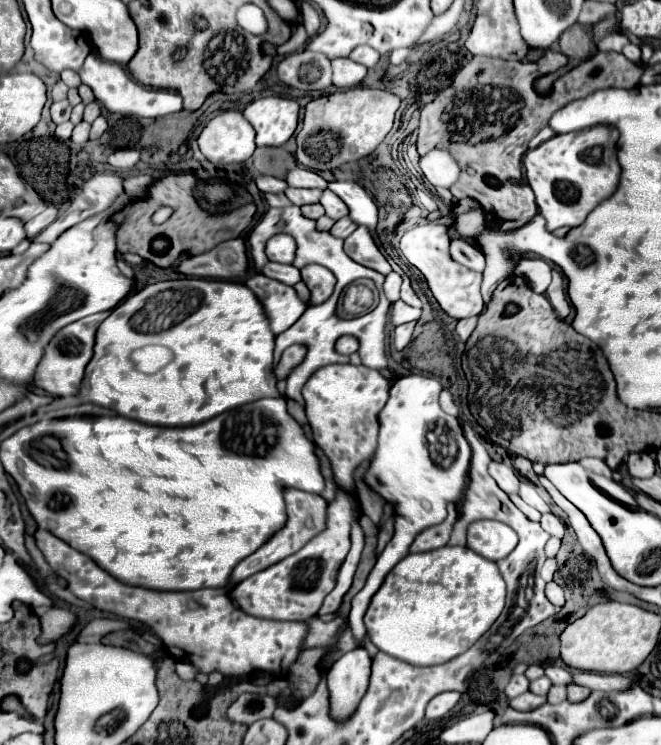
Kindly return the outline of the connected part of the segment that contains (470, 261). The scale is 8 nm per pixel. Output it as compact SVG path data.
M465 237L451 239L451 257L457 263L461 263L473 271L483 271L483 267L485 267L483 253L479 251L479 247L473 241L469 241Z

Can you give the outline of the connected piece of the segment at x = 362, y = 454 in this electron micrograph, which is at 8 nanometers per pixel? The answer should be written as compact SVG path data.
M352 364L325 365L325 367L317 369L303 387L303 397L307 401L305 411L307 411L307 419L309 419L313 435L315 435L315 443L319 447L323 447L325 455L331 459L333 473L337 473L337 481L345 489L351 489L355 485L353 483L353 471L357 469L357 465L361 465L365 459L371 459L371 455L377 449L379 411L387 403L389 387L391 387L391 383L383 375L379 375L379 371L369 369L364 365L355 366Z

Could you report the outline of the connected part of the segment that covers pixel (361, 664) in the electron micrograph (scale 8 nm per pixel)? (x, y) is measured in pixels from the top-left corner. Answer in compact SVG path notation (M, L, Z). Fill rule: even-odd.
M365 649L343 653L327 671L327 689L331 703L331 719L343 723L357 711L367 693L371 677L371 657Z

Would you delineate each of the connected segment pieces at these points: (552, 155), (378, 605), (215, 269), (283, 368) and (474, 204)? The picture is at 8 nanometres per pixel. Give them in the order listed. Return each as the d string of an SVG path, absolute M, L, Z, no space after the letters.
M595 125L583 131L555 135L537 149L527 151L523 159L525 177L549 231L581 225L603 199L613 195L621 173L617 163L617 137L619 133L613 125Z
M451 547L429 553L415 553L401 559L385 577L381 589L373 595L365 613L367 635L383 653L407 661L411 665L441 665L457 655L465 653L477 643L481 635L489 631L505 605L505 581L497 569L497 563L487 561L469 547Z
M241 237L223 241L215 249L197 257L189 257L179 265L183 275L205 279L241 279L247 275L247 269L247 247Z
M291 345L283 352L281 360L274 368L277 380L285 380L295 367L299 367L305 361L305 357L307 357L307 351L303 345Z
M465 197L465 199L459 199L457 201L457 205L453 207L453 215L457 217L457 215L463 215L463 213L469 213L469 211L483 211L483 207L479 205L479 201L475 201L475 199L471 199L471 197Z

